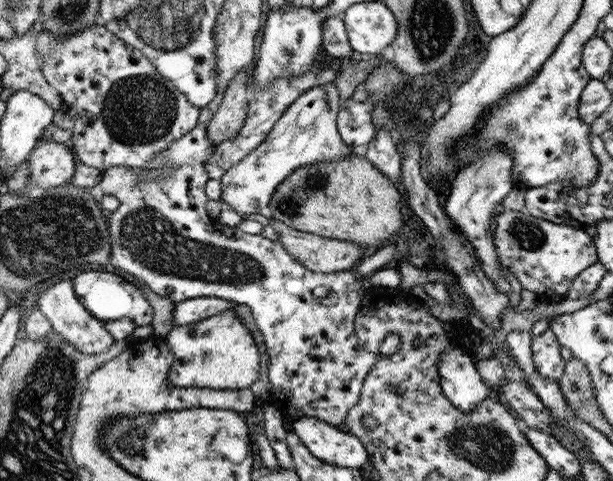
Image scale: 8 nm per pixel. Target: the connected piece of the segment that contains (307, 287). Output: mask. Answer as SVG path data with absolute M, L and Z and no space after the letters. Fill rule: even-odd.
M203 124L196 125L194 130L172 142L168 150L154 156L148 166L115 166L103 172L97 192L115 195L120 202L119 208L110 217L111 264L135 276L153 293L167 297L176 304L200 297L213 297L249 306L257 328L263 334L268 354L268 375L272 384L269 400L293 424L297 419L311 417L338 426L346 420L350 408L359 404L366 376L379 359L375 353L363 350L363 344L353 332L353 318L365 294L361 280L353 274L353 270L331 274L311 272L299 260L295 260L295 256L291 256L279 241L243 232L237 236L237 230L225 228L219 220L209 216L206 211L209 199L206 196L206 182L209 176L204 164L216 144L208 136ZM167 167L174 171L164 174L164 178L150 178L153 169ZM318 286L329 288L333 294L337 294L339 298L335 305L324 306L313 298L313 290Z

